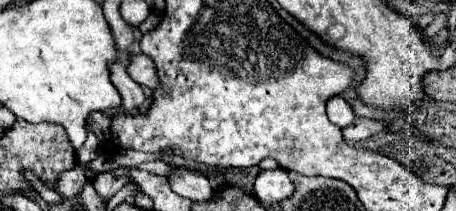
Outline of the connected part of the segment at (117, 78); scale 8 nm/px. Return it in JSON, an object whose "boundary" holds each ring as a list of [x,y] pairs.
{"boundary":[[[116,60],[114,64],[110,64],[110,80],[114,82],[116,90],[120,92],[122,98],[122,112],[136,112],[140,108],[140,104],[144,102],[144,92],[140,88],[140,84],[136,84],[126,68]]]}

